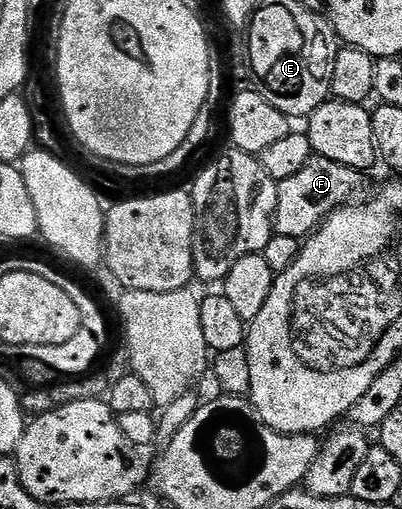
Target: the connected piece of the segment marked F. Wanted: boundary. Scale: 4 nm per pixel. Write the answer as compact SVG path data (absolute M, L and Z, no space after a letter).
M313 155L312 160L306 162L306 166L302 166L302 170L298 170L298 174L294 174L294 178L286 178L278 183L278 206L274 210L272 219L275 235L298 238L301 241L311 236L324 223L325 216L349 203L348 192L354 191L359 186L360 180L361 177L350 166L342 166L342 162L330 162L330 158Z

